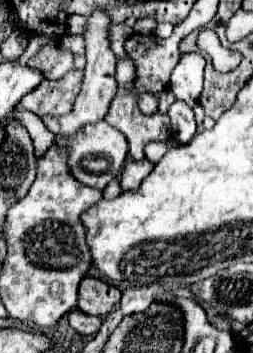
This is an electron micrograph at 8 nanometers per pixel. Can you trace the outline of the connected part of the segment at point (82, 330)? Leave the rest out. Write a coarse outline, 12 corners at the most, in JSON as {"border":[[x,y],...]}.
{"border":[[78,308],[68,314],[70,326],[82,336],[96,334],[102,318]]}

